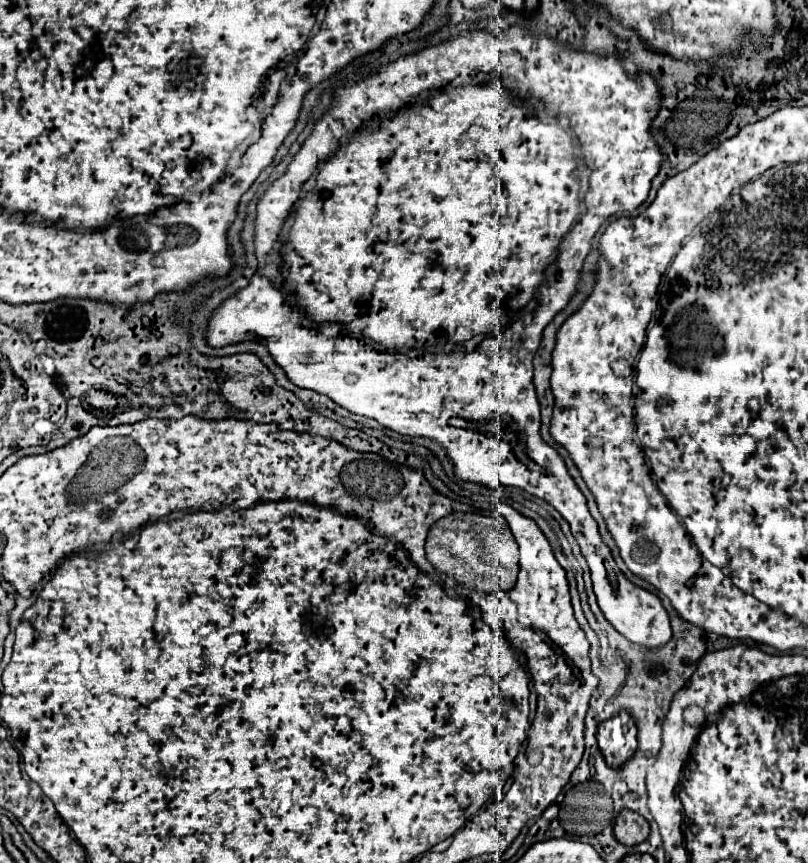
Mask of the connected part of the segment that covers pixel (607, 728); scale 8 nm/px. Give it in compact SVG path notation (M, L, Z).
M619 711L615 717L599 723L597 741L607 763L621 767L637 749L637 727L631 713Z

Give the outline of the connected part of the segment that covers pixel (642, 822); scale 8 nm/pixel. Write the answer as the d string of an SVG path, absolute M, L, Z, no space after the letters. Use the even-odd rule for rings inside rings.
M623 809L613 825L613 833L619 843L623 845L637 845L643 843L649 835L649 823L645 817L631 809Z

